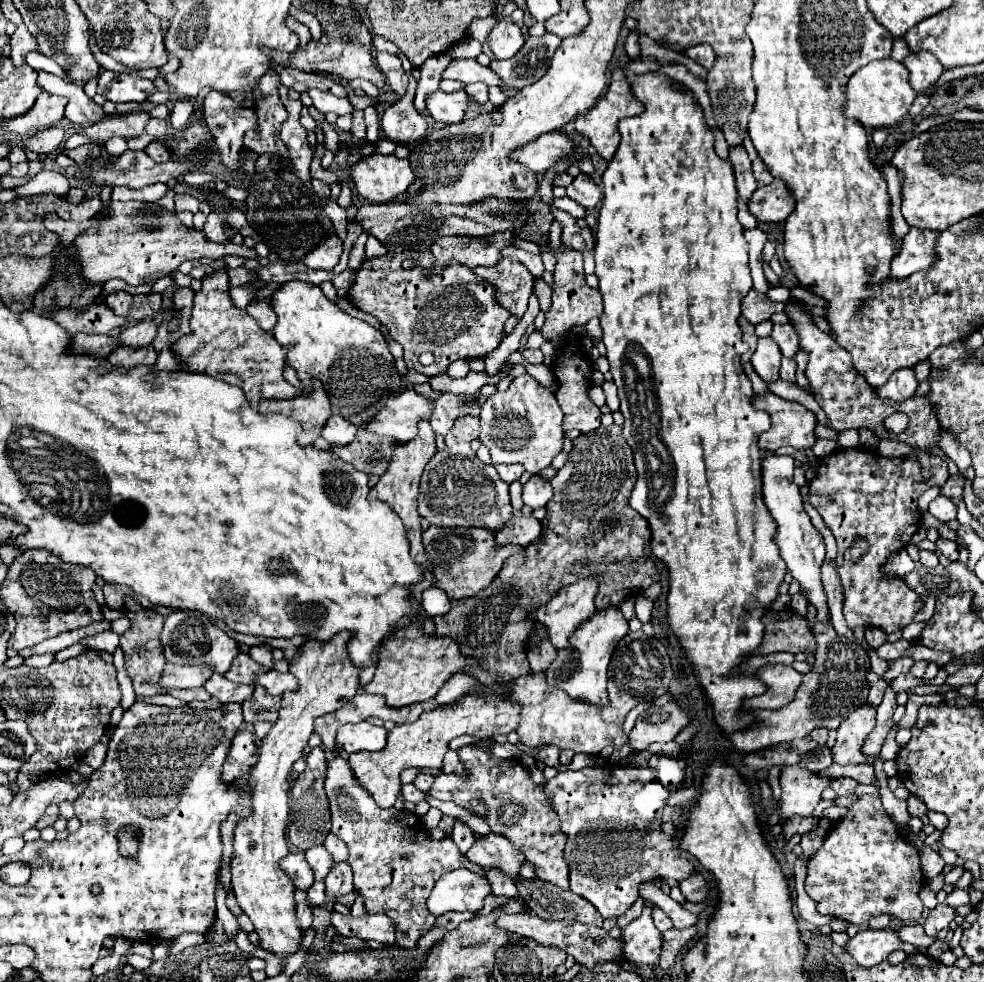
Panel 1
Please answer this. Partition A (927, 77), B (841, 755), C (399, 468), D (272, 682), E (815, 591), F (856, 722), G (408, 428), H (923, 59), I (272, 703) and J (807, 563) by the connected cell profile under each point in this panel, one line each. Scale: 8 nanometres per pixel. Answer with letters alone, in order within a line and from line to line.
A H
B F
C
D
E J
G
I

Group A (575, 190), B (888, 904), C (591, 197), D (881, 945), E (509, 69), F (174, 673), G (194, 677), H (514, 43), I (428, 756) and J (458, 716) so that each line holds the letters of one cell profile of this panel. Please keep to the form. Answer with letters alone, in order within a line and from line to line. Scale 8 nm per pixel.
A C
B
D
E
F G
H
I J

